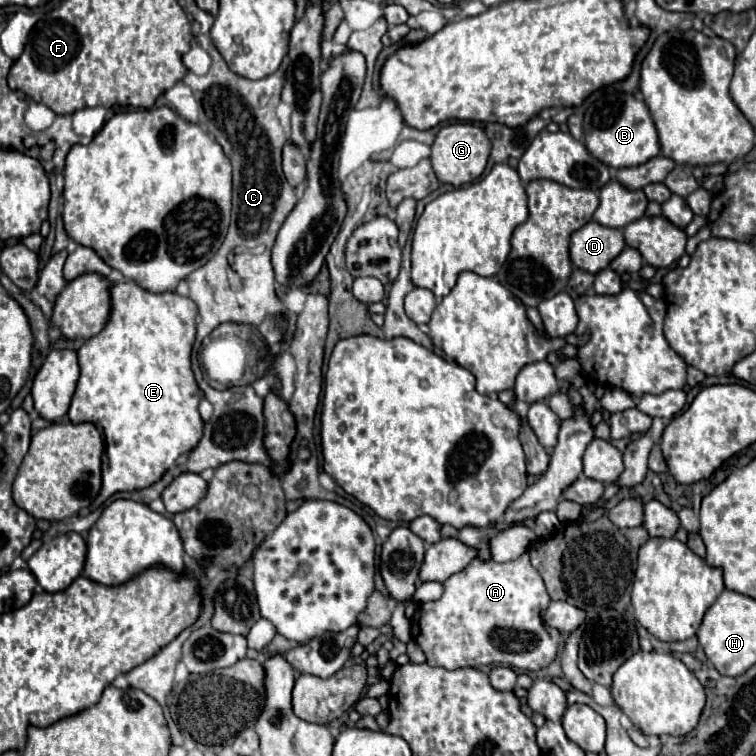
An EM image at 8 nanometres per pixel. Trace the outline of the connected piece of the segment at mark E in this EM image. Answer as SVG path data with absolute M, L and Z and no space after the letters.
M135 282L109 288L111 314L105 328L77 352L81 378L71 400L73 424L93 422L105 436L107 470L93 504L101 506L115 492L151 486L177 458L201 440L203 420L197 412L203 392L191 370L197 306L175 292L153 294Z

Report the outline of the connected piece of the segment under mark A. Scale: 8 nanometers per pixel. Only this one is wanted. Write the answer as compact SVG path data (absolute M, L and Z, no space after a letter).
M523 554L517 560L505 564L499 564L495 560L475 558L465 570L445 580L443 586L445 586L443 596L439 600L419 604L411 618L413 640L421 646L431 666L455 670L463 666L479 668L489 664L503 664L519 670L539 670L553 662L557 654L559 634L547 628L547 624L543 624L543 612L551 602L551 598L545 590L543 578L531 564L529 554Z

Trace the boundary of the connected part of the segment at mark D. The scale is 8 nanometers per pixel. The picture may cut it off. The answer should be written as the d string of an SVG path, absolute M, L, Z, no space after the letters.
M597 222L585 224L581 230L571 234L571 262L579 270L597 274L607 268L615 256L625 248L623 232L617 228L607 228Z

